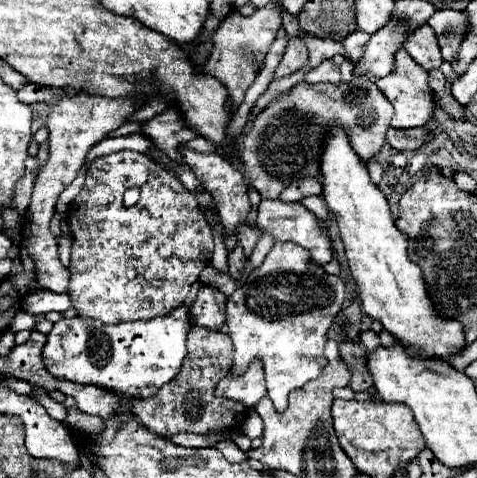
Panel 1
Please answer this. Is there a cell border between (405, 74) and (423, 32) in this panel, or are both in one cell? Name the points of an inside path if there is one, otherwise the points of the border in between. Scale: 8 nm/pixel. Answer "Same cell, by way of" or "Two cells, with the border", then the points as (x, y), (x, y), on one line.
Two cells, with the border (404, 48), (406, 50), (406, 53), (408, 53), (408, 55), (412, 57), (412, 59), (425, 72), (428, 72)

